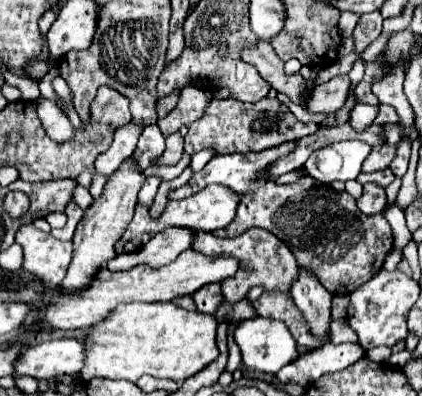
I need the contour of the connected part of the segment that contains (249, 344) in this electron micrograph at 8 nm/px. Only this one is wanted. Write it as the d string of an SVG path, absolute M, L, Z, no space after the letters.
M251 318L251 320L241 320L235 330L235 342L241 348L243 362L251 370L259 370L265 374L277 374L283 366L295 362L299 358L297 352L297 342L291 336L291 332L285 328L283 322L271 320L271 318Z

